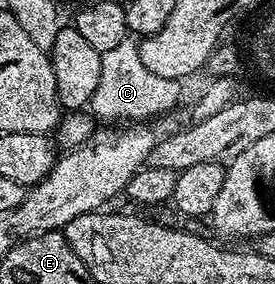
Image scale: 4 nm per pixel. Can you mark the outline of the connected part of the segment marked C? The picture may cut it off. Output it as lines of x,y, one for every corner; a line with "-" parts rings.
135,39
123,40
118,42
118,46
114,46
114,50
102,52
100,61
102,74
98,78
98,90
94,90
94,98
90,105
93,117
136,122
171,113
168,111
179,102
181,81
161,78
159,74
146,70

